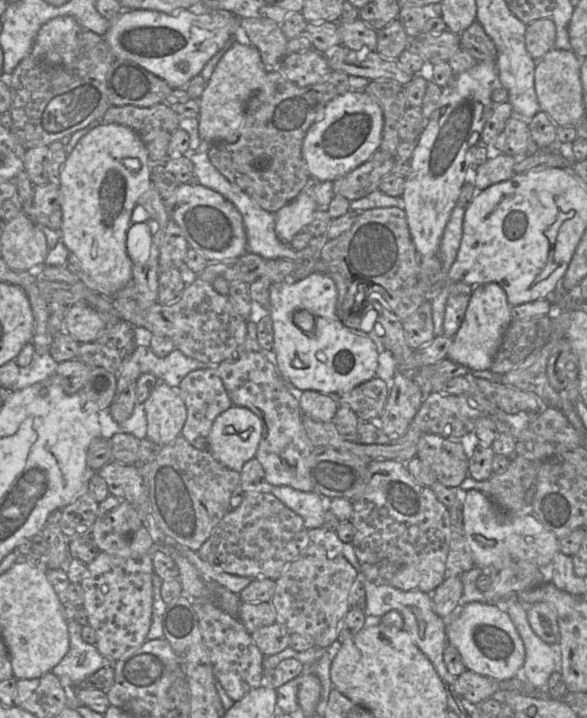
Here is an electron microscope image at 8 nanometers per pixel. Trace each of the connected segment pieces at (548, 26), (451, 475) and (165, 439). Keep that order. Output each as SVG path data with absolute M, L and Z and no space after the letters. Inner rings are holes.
M552 18L538 19L526 26L525 47L536 61L554 48L555 39L556 27Z
M422 434L416 457L432 471L437 482L446 487L459 488L469 475L469 458L458 440Z
M159 381L144 402L147 438L162 447L173 442L187 419L185 403L176 389Z

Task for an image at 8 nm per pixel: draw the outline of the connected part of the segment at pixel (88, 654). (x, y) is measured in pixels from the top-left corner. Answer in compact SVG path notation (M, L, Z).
M68 620L69 650L64 658L51 671L63 687L79 684L101 668L113 666L116 660L103 656L95 645L86 643L81 636L81 625Z

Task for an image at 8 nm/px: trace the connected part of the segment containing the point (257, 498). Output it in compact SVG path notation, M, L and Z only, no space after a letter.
M260 492L247 494L239 507L230 509L197 554L228 574L276 581L309 544L303 519L270 492Z

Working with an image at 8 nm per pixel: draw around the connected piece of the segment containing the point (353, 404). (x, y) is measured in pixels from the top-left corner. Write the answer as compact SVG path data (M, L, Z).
M377 377L339 395L339 405L348 405L361 422L378 422L383 412L389 389Z

